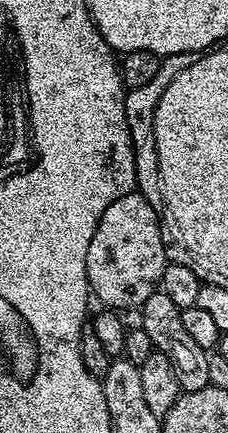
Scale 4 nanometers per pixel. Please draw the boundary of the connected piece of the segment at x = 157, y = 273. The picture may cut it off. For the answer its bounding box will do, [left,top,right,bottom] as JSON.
[85,193,167,308]

